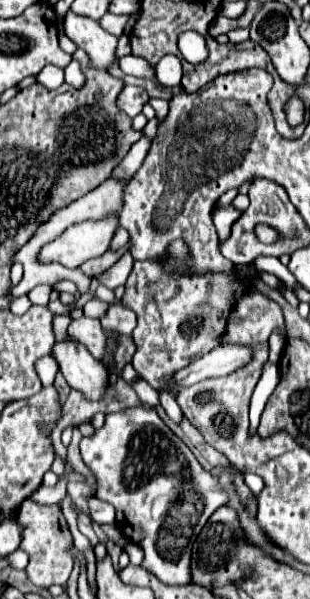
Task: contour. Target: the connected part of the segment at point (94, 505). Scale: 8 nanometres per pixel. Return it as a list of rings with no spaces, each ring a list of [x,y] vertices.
[[[90,497],[88,499],[88,509],[90,509],[90,517],[96,521],[96,523],[114,523],[114,509],[112,505],[96,499],[96,497]]]

